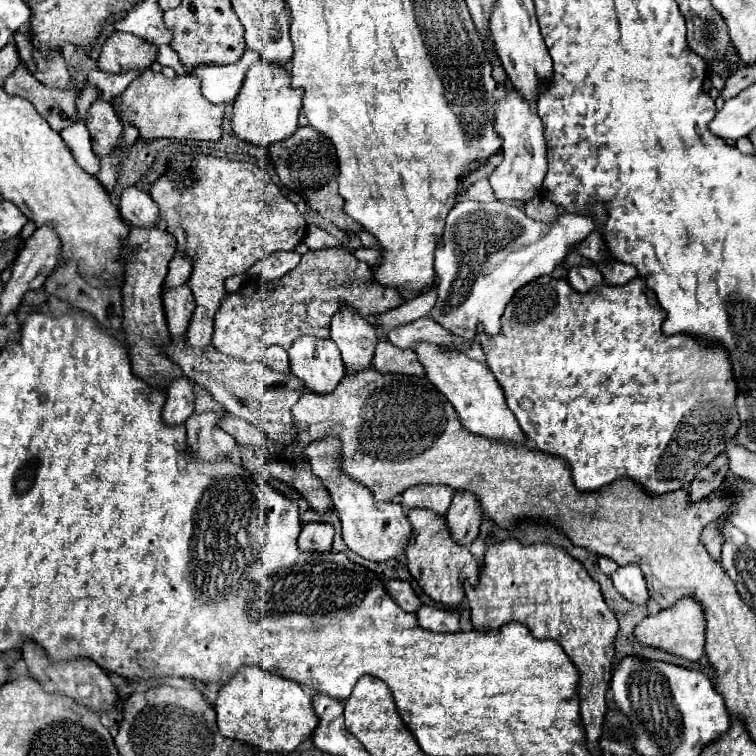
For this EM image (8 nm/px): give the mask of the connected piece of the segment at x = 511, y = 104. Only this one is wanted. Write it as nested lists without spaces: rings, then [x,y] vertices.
[[[506,89],[500,99],[496,99],[496,133],[502,139],[502,161],[496,171],[488,177],[498,199],[506,201],[530,201],[540,193],[542,179],[546,175],[546,143],[544,125],[538,113],[524,103],[516,89]]]

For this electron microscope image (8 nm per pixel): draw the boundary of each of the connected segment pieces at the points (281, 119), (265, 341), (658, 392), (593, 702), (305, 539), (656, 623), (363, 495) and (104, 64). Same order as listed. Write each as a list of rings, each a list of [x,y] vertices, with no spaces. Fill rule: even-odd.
[[[258,59],[246,73],[244,85],[232,105],[234,133],[248,143],[268,147],[290,137],[298,127],[298,113],[302,109],[302,91],[290,87],[290,71],[286,63]]]
[[[330,247],[330,249],[320,249],[320,251],[310,249],[306,255],[302,255],[302,261],[292,271],[288,271],[288,275],[276,281],[266,281],[266,283],[264,279],[246,279],[244,285],[238,289],[238,293],[228,295],[216,313],[212,343],[218,351],[226,355],[232,355],[244,361],[260,361],[264,357],[262,349],[268,345],[280,345],[288,349],[292,341],[302,335],[314,335],[314,337],[326,339],[328,329],[330,329],[330,319],[342,303],[352,305],[362,317],[368,317],[368,315],[394,309],[402,305],[404,301],[398,289],[378,285],[370,267],[358,261],[352,253],[344,251],[344,247]]]
[[[542,275],[540,279],[534,279],[528,283],[528,287],[522,287],[512,297],[512,303],[504,309],[502,315],[502,329],[498,335],[484,335],[484,331],[478,333],[482,351],[486,355],[486,365],[494,373],[496,381],[504,389],[506,403],[510,411],[516,415],[522,431],[532,441],[532,445],[540,451],[558,455],[566,459],[572,467],[572,479],[574,485],[580,491],[596,491],[608,483],[612,483],[618,477],[630,477],[644,485],[646,491],[652,495],[662,495],[668,491],[676,491],[680,487],[686,487],[692,483],[692,479],[698,475],[698,471],[716,455],[724,453],[728,443],[736,437],[736,431],[740,429],[740,419],[736,415],[736,379],[732,379],[732,363],[728,359],[728,351],[720,347],[718,343],[706,343],[702,339],[690,337],[686,333],[680,335],[664,335],[660,325],[664,321],[664,311],[660,309],[654,291],[650,291],[644,283],[644,277],[634,277],[626,285],[608,285],[602,283],[600,287],[594,287],[588,293],[580,293],[570,287],[566,279],[554,279],[550,275]],[[528,397],[534,401],[532,411],[522,411],[518,407],[518,399]]]
[[[488,539],[484,563],[480,569],[478,585],[470,587],[466,593],[466,599],[470,603],[470,619],[476,629],[498,629],[504,623],[518,621],[528,625],[532,635],[536,639],[556,639],[566,655],[572,659],[572,663],[580,671],[580,715],[586,729],[586,739],[590,751],[598,753],[598,737],[604,723],[606,713],[606,689],[610,683],[610,671],[614,665],[614,637],[618,633],[616,615],[608,609],[604,603],[600,585],[590,579],[584,565],[568,555],[564,547],[540,543],[540,545],[522,545],[518,539]]]
[[[312,521],[302,527],[298,545],[300,549],[306,549],[306,551],[330,551],[332,539],[334,539],[334,527],[330,523]]]
[[[680,599],[676,605],[648,615],[636,627],[636,639],[650,647],[660,647],[668,653],[680,655],[690,661],[698,661],[704,655],[704,609],[694,599]]]
[[[326,435],[320,441],[312,441],[304,447],[304,455],[312,467],[312,473],[326,485],[334,509],[342,521],[342,539],[350,551],[362,555],[370,561],[388,561],[388,559],[404,559],[404,549],[412,537],[410,523],[404,515],[400,503],[380,503],[372,497],[372,491],[354,479],[348,479],[346,471],[340,465],[342,443],[334,435]]]
[[[114,31],[108,35],[98,67],[106,73],[124,73],[136,67],[150,67],[156,57],[156,45],[144,43],[136,35]]]

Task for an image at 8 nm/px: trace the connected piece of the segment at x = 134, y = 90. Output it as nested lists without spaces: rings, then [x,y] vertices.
[[[146,69],[138,79],[134,79],[122,93],[120,117],[126,123],[134,123],[142,139],[198,139],[198,141],[220,141],[222,119],[226,113],[226,103],[210,103],[200,91],[200,79],[196,75],[176,75],[174,79],[164,77]]]

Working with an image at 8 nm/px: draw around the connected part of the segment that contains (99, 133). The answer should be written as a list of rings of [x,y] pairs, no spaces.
[[[96,99],[86,115],[86,127],[94,139],[94,153],[98,157],[110,153],[122,131],[122,121],[116,117],[112,105],[104,99]]]

